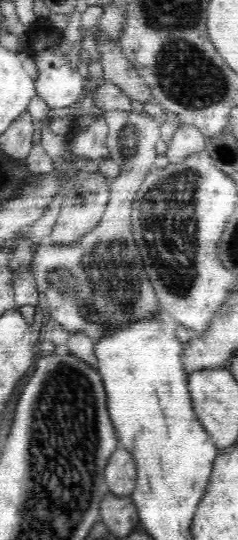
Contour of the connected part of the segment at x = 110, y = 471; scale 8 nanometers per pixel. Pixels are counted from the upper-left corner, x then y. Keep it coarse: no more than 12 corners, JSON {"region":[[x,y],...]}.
{"region":[[118,447],[106,465],[109,491],[128,497],[137,465]]}

